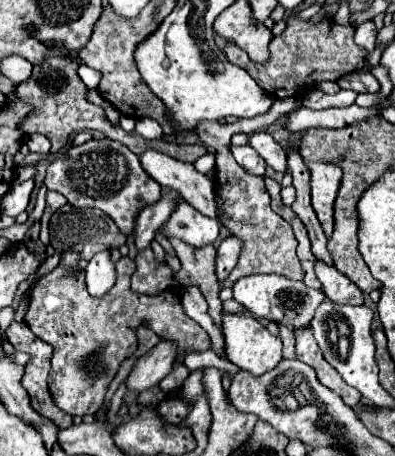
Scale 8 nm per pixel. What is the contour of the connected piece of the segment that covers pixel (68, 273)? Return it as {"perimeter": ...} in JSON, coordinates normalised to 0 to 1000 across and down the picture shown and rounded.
{"perimeter":[[[190,557],[190,579],[149,579],[134,596],[99,614],[63,693],[63,711],[104,746],[134,759],[124,860],[159,904],[180,912],[246,908],[306,794],[342,776],[347,719],[362,706],[408,746],[443,750],[448,781],[463,772],[509,776],[534,759],[524,728],[468,689],[448,640],[408,640],[397,649],[332,640],[332,605],[347,588],[337,566],[306,561],[296,575],[296,623],[261,654],[225,649],[215,627],[215,592],[185,592],[200,570],[205,561]]]}

